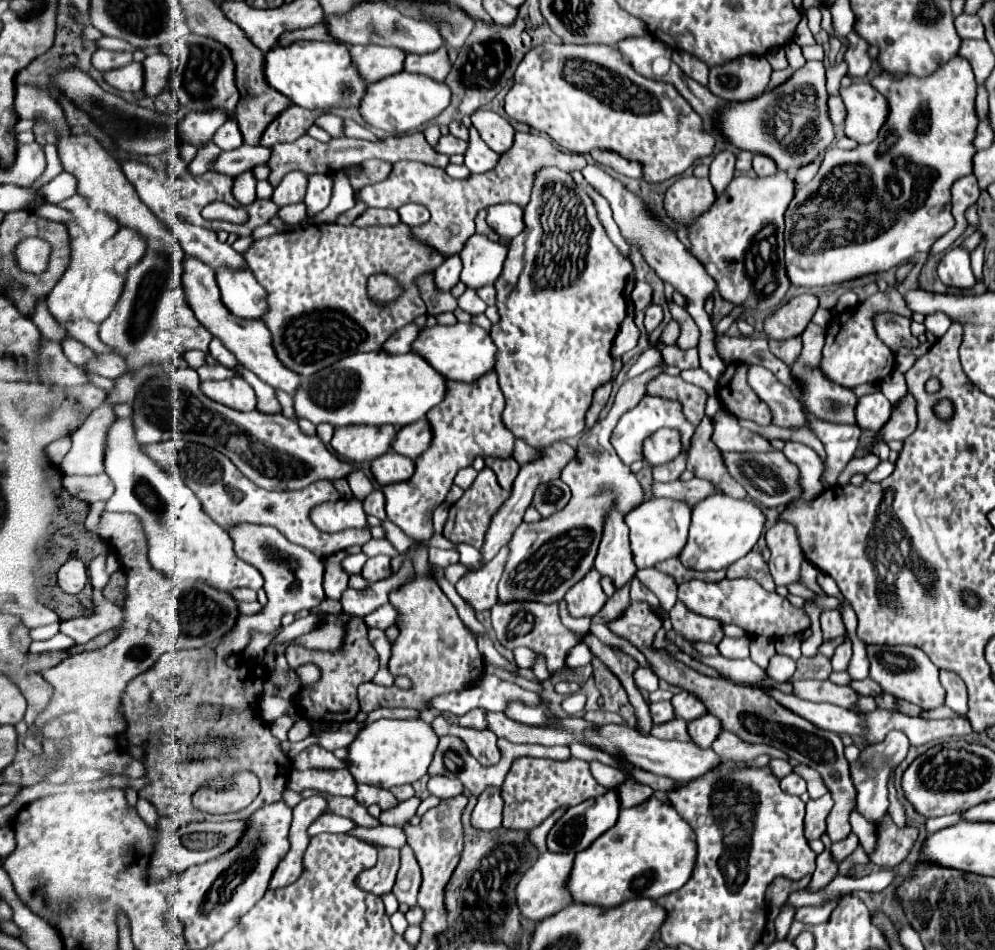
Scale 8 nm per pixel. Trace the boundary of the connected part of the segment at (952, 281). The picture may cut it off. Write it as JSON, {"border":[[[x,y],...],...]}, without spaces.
{"border":[[[962,246],[948,250],[938,264],[938,277],[948,286],[958,288],[974,286],[976,278],[970,270],[970,252]]]}

